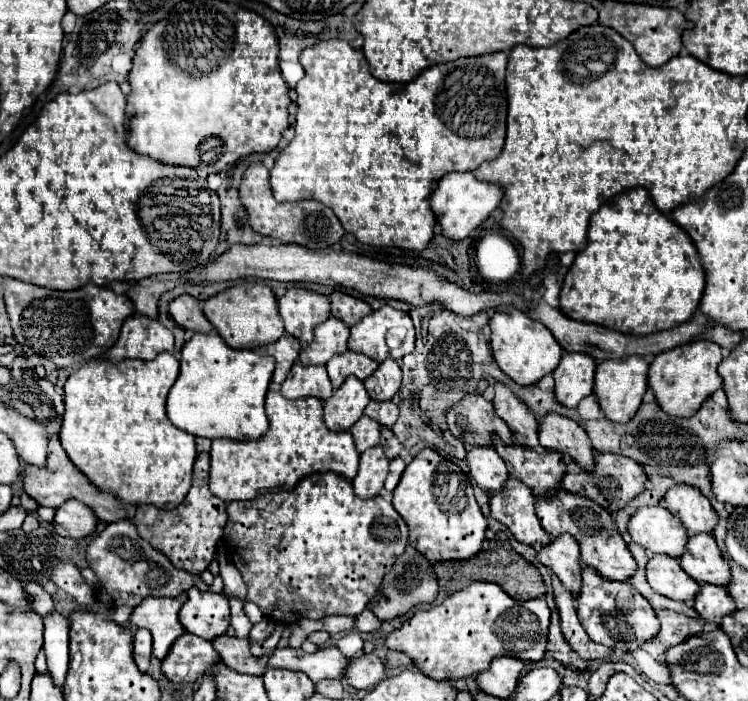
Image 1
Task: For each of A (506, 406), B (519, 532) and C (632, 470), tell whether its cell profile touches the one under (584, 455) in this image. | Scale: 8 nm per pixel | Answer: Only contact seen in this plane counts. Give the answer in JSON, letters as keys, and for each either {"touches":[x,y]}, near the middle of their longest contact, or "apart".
{"A":{"touches":[538,437]},"B":"apart","C":{"touches":[580,463]}}

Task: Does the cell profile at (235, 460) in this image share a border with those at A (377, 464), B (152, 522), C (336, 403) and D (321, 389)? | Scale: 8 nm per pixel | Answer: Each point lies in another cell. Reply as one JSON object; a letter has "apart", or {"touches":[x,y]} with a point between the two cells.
{"A":{"touches":[358,466]},"B":{"touches":[208,481]},"C":{"touches":[325,424]},"D":{"touches":[300,397]}}

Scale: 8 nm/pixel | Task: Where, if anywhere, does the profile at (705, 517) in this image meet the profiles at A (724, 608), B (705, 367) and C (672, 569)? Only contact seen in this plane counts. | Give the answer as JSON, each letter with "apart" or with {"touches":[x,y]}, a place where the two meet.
{"A":"apart","B":"apart","C":"apart"}

